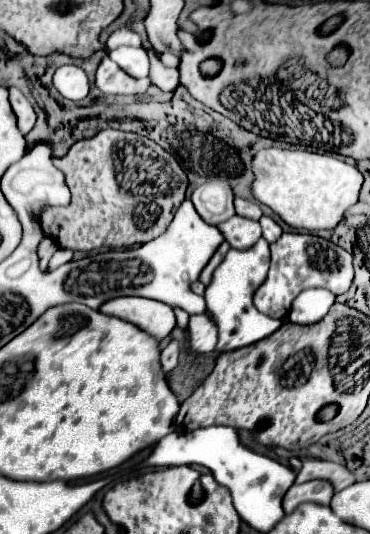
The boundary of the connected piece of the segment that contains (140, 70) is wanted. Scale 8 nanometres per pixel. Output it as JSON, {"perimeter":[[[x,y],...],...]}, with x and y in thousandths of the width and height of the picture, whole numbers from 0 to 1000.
{"perimeter":[[[316,88],[295,96],[300,114],[311,114],[343,140],[354,144],[397,144],[403,140],[403,107],[386,88]]]}

